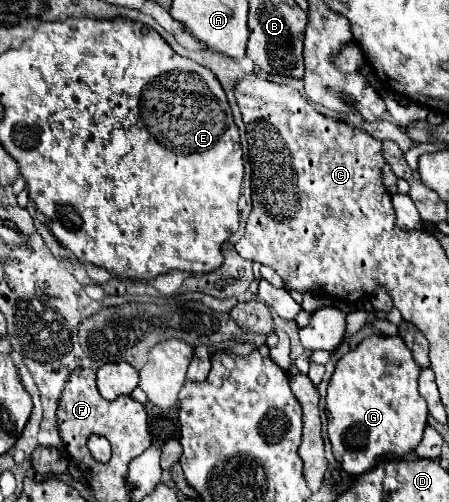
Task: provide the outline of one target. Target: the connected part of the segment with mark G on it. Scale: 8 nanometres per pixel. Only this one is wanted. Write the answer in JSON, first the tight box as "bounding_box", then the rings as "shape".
{"bounding_box":[325,335,429,475],"shape":[[[399,335],[367,337],[337,361],[335,373],[327,387],[327,401],[325,401],[325,411],[329,421],[327,437],[333,447],[333,457],[341,463],[341,467],[349,475],[361,475],[369,471],[373,467],[373,459],[379,459],[389,453],[403,457],[417,447],[417,443],[423,437],[423,429],[427,425],[427,415],[429,415],[425,401],[417,391],[419,373],[421,373],[421,367],[415,363],[411,351],[407,349],[407,345]]]}

